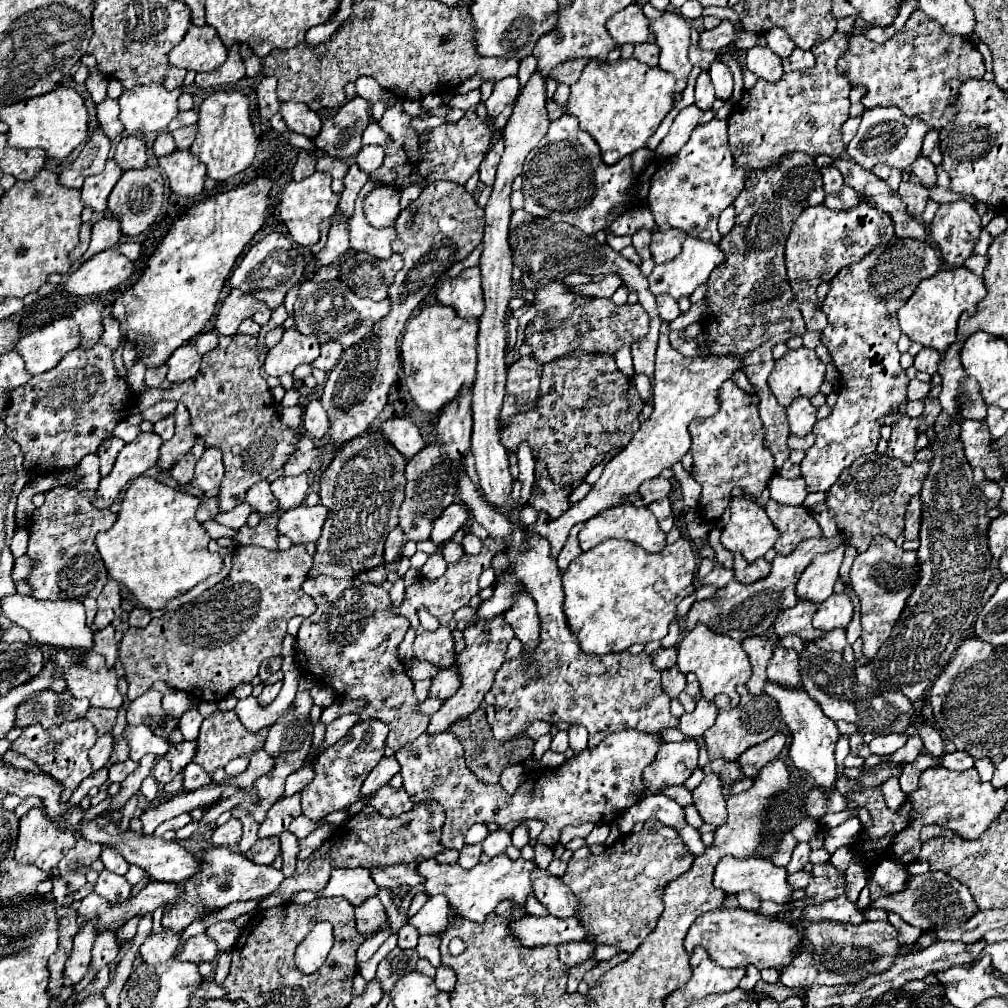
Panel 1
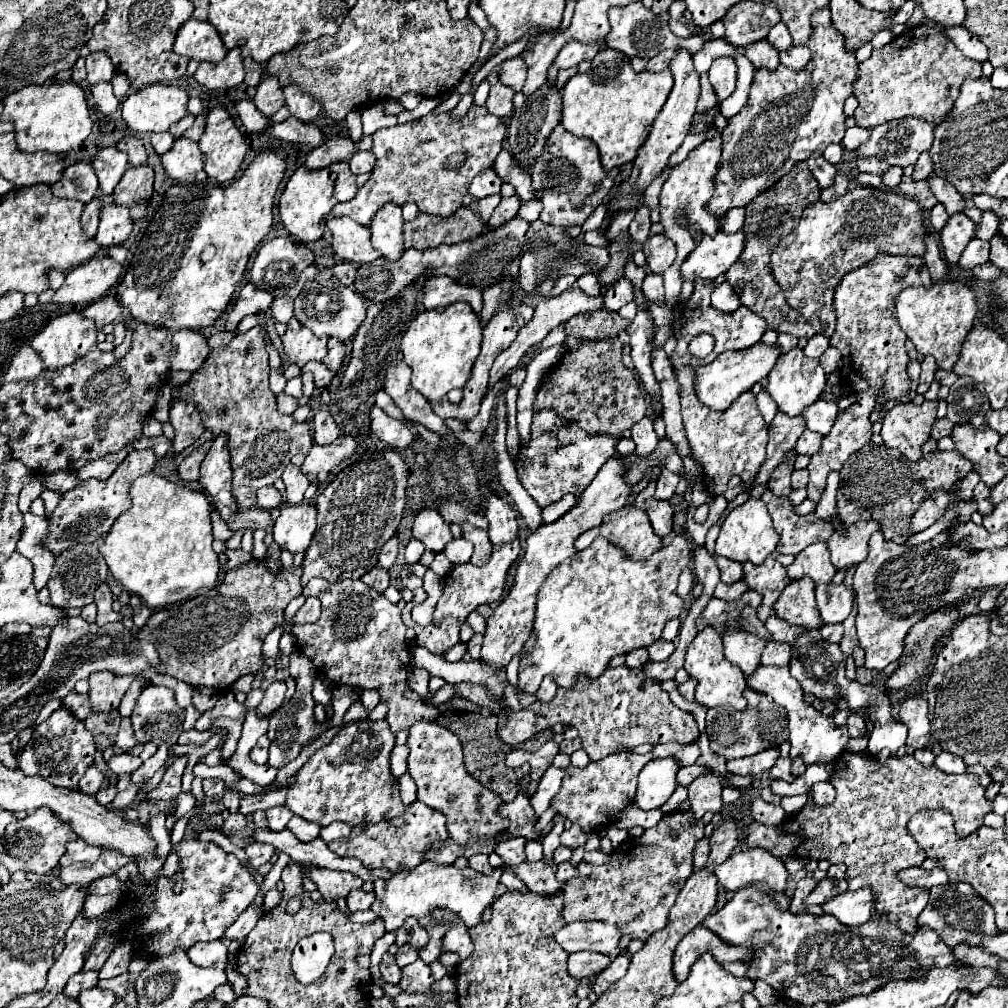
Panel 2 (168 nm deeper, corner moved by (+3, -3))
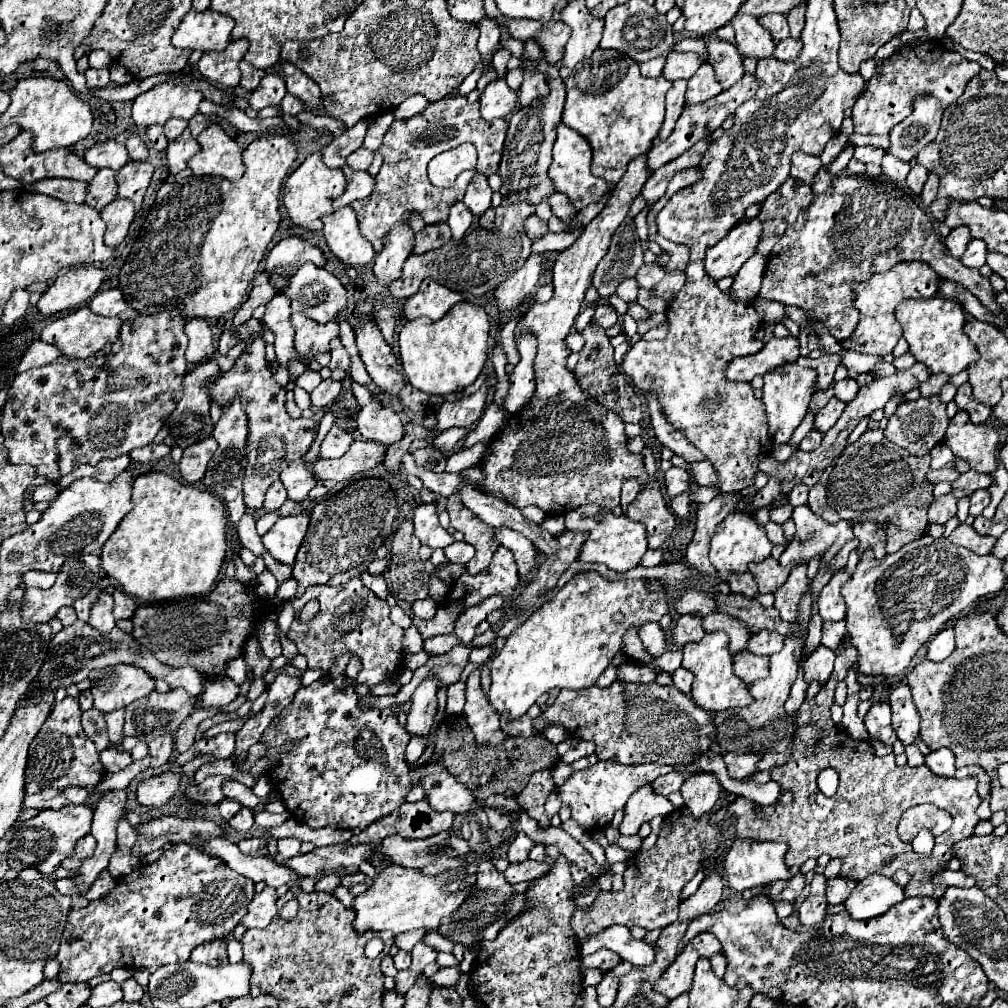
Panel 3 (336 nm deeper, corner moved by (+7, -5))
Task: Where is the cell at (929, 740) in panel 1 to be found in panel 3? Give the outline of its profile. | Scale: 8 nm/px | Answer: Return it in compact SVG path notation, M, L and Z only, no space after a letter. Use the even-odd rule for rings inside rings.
M901 683L891 691L889 705L893 711L893 729L903 745L913 745L919 741L921 717L911 701L911 687Z

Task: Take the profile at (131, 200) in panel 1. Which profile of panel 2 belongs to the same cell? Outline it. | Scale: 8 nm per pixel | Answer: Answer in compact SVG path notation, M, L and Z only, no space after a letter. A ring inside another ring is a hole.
M149 165L129 167L121 181L113 191L113 199L117 205L125 205L131 209L131 217L139 221L153 193L153 169Z

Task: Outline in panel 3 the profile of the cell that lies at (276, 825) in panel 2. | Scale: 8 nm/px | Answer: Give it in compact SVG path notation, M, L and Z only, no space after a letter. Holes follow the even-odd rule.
M265 809L265 811L257 811L257 813L255 813L255 823L257 823L259 827L275 827L275 825L285 823L287 817L289 817L289 813L277 815L277 813L271 813L271 811Z

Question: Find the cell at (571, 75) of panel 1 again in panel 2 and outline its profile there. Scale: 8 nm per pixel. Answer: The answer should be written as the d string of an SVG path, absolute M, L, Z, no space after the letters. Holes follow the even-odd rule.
M569 41L569 45L565 45L565 49L561 49L561 53L557 55L555 65L559 69L569 69L579 65L581 61L591 61L597 51L597 45L581 45L579 41Z

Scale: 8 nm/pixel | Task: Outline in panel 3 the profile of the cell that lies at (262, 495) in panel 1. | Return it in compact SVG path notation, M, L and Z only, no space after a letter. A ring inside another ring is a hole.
M275 481L275 483L269 487L267 495L265 495L263 509L265 509L265 511L275 511L275 509L279 509L279 507L283 505L285 499L287 499L287 491L285 491L283 483L281 483L281 481Z

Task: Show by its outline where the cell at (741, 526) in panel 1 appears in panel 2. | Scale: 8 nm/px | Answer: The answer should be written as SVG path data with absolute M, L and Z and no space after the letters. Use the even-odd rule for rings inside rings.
M749 499L727 515L715 543L715 555L727 557L739 563L751 561L753 565L757 565L757 563L763 563L765 557L775 551L777 543L779 543L779 537L777 537L777 531L773 529L771 517L767 513L767 505L761 499Z

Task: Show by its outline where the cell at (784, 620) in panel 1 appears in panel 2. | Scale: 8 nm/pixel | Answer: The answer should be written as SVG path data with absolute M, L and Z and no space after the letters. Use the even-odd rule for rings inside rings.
M803 577L801 581L791 581L783 589L773 609L777 617L789 621L791 625L801 625L807 629L821 627L821 617L815 603L815 585L813 581L809 581L809 577Z

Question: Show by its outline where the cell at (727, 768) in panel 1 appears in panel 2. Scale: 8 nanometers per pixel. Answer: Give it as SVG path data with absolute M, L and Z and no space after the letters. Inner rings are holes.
M701 765L681 767L681 769L677 771L677 783L679 783L679 785L683 785L683 787L689 787L689 785L691 785L691 781L693 781L695 777L703 775L703 773L709 773L709 771L707 771L705 767L701 767Z

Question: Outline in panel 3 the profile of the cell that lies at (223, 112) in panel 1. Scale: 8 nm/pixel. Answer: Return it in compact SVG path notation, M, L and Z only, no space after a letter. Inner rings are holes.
M211 123L197 137L201 151L189 161L195 175L213 175L237 181L243 175L239 145L223 131L219 123Z

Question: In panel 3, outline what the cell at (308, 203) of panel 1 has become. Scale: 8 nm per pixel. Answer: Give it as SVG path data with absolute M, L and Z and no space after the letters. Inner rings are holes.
M321 153L309 155L287 179L285 183L285 195L283 195L283 205L287 209L287 217L295 227L303 227L309 231L321 231L323 221L321 217L331 213L331 201L345 191L345 177L341 169L329 169L321 161Z

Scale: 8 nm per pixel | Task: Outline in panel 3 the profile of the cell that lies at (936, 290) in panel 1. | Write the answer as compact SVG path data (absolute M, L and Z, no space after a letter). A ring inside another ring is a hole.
M941 295L929 297L929 299L905 299L895 309L897 321L901 323L903 337L909 343L909 351L915 355L917 361L925 363L931 373L947 373L955 375L967 369L969 363L977 361L977 349L975 343L965 335L965 311L959 301L947 299Z

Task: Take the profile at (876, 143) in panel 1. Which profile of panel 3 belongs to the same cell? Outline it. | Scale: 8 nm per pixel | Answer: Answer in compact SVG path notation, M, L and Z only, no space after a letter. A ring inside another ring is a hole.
M917 97L913 107L913 113L889 131L891 145L887 153L901 161L915 159L915 155L935 139L943 115L937 101L929 97Z

